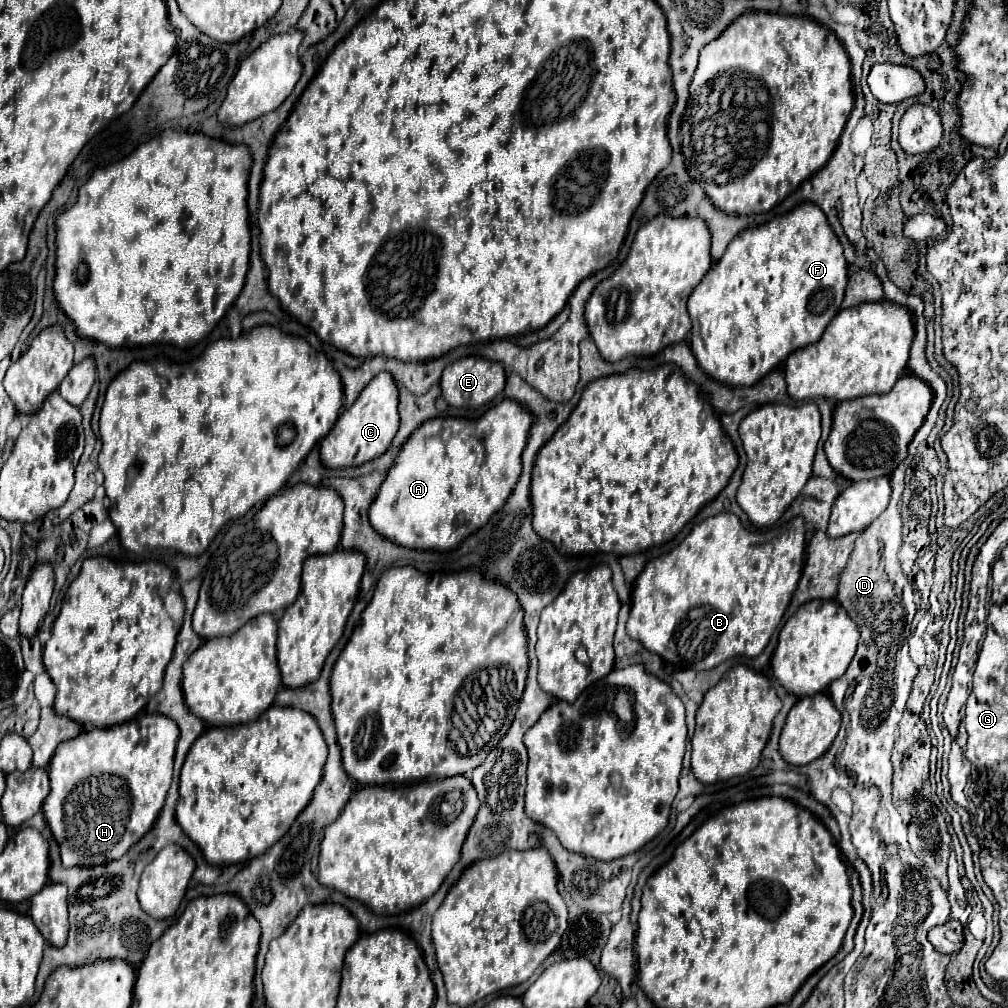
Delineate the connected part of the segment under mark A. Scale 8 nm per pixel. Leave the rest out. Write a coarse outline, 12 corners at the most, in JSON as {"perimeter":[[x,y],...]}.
{"perimeter":[[535,414],[423,422],[371,504],[387,540],[455,548],[501,510]]}

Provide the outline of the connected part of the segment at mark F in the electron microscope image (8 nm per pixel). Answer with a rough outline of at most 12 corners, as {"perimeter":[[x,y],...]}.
{"perimeter":[[811,202],[743,230],[687,302],[691,350],[753,386],[849,282]]}

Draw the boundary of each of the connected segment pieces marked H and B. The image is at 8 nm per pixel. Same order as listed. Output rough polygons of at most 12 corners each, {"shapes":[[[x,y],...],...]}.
{"shapes":[[[139,714],[63,742],[45,820],[63,866],[159,816],[179,728]],[[723,512],[635,580],[627,634],[681,670],[757,658],[801,516]]]}

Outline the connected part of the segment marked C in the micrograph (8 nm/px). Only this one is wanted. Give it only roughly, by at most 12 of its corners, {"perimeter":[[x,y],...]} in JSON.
{"perimeter":[[377,374],[321,440],[329,468],[385,454],[399,388]]}

